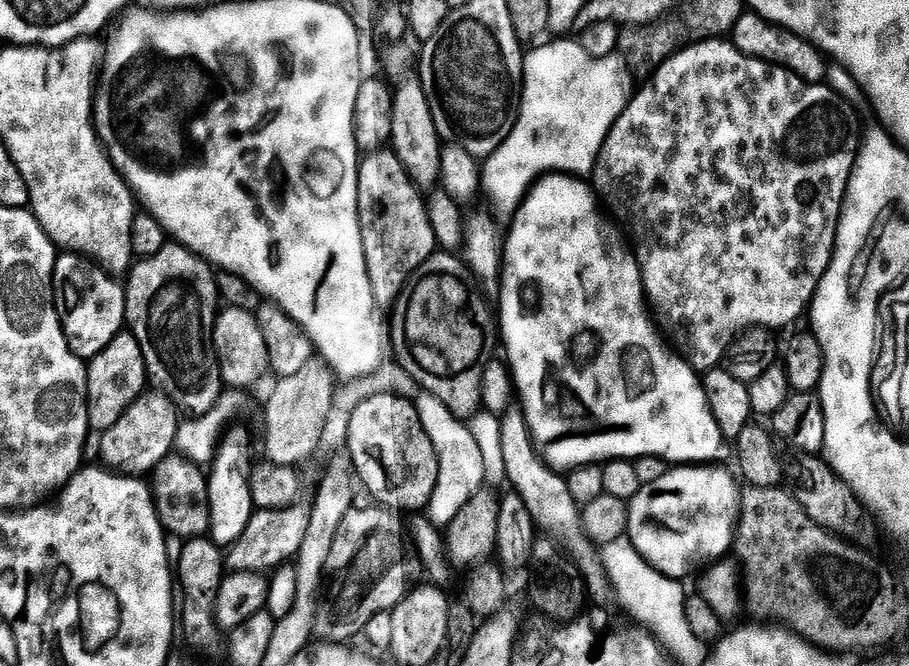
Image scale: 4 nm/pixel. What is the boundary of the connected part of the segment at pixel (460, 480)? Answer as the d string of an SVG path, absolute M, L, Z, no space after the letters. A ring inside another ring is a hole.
M432 404L429 410L430 414L425 414L425 416L420 418L429 443L435 451L437 449L440 452L452 454L445 476L443 473L436 497L428 506L428 514L433 524L444 526L463 508L471 496L483 487L485 483L485 468L480 447L476 444L469 427L445 408L439 408L437 405Z

